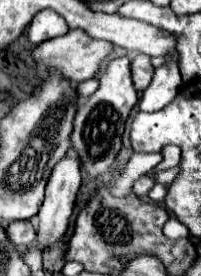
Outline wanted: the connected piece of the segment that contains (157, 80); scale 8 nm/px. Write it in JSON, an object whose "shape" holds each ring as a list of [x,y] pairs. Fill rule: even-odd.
{"shape":[[[175,64],[157,68],[151,84],[145,88],[145,92],[139,100],[139,110],[157,112],[157,110],[165,108],[165,104],[171,104],[171,100],[179,94],[181,84],[183,84],[183,80],[181,80],[179,68]]]}

